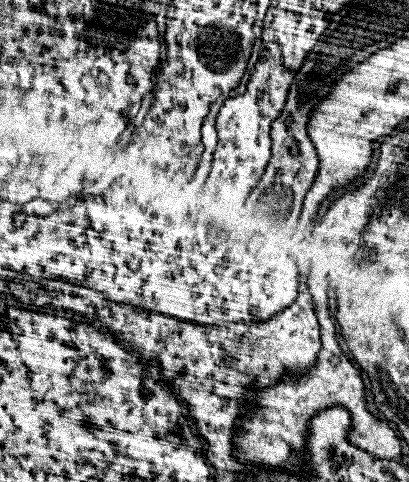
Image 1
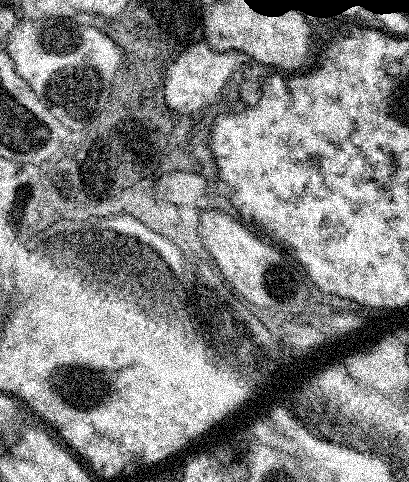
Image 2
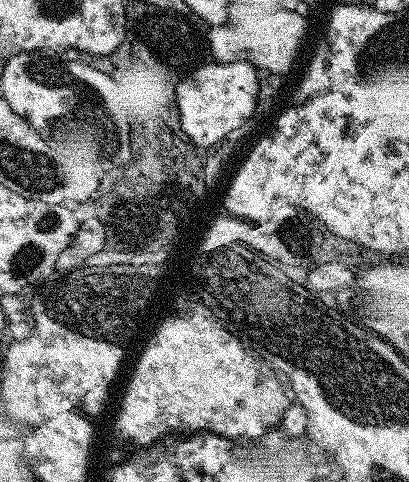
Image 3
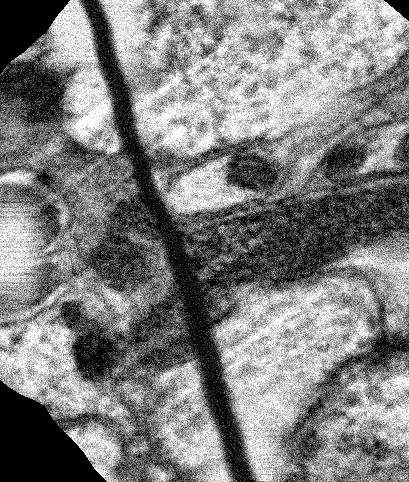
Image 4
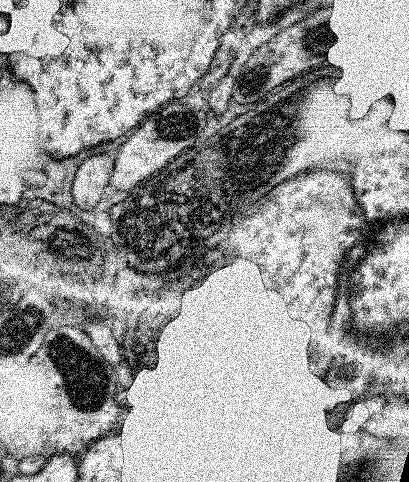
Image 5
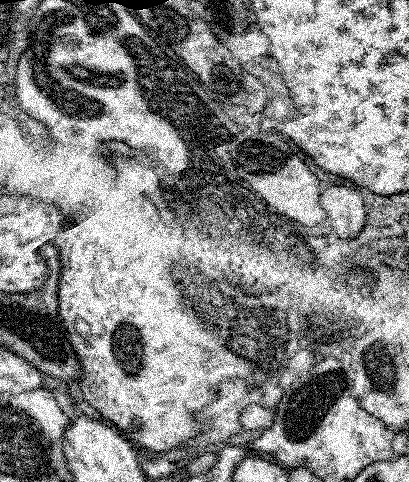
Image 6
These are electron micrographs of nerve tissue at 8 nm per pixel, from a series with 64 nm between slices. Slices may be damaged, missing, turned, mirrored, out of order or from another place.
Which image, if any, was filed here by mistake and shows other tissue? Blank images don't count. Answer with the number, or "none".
1

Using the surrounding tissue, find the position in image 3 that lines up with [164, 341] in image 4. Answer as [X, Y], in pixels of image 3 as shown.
[79, 303]

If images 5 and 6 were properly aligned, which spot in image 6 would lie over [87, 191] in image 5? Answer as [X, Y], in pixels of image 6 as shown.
[350, 228]

